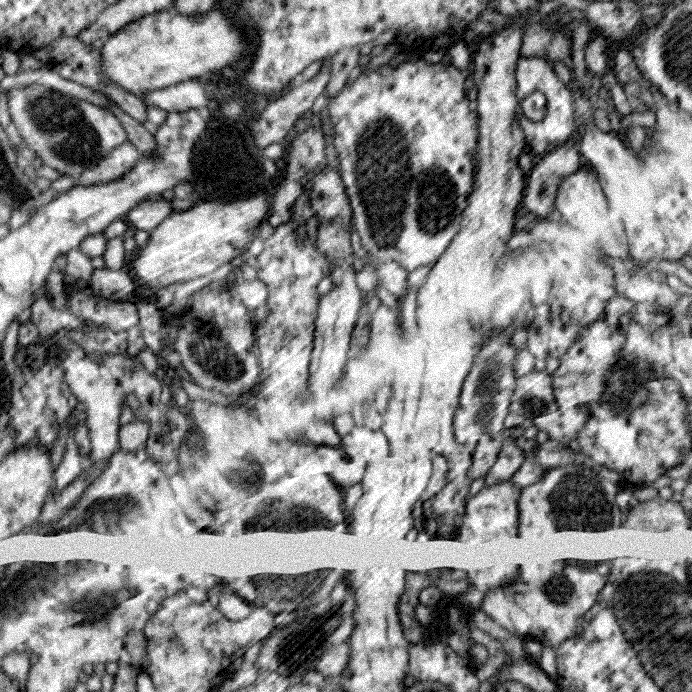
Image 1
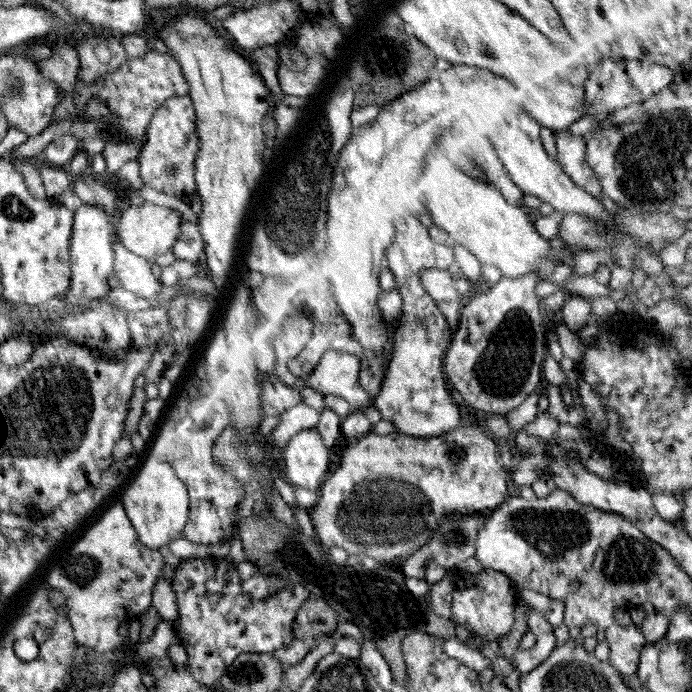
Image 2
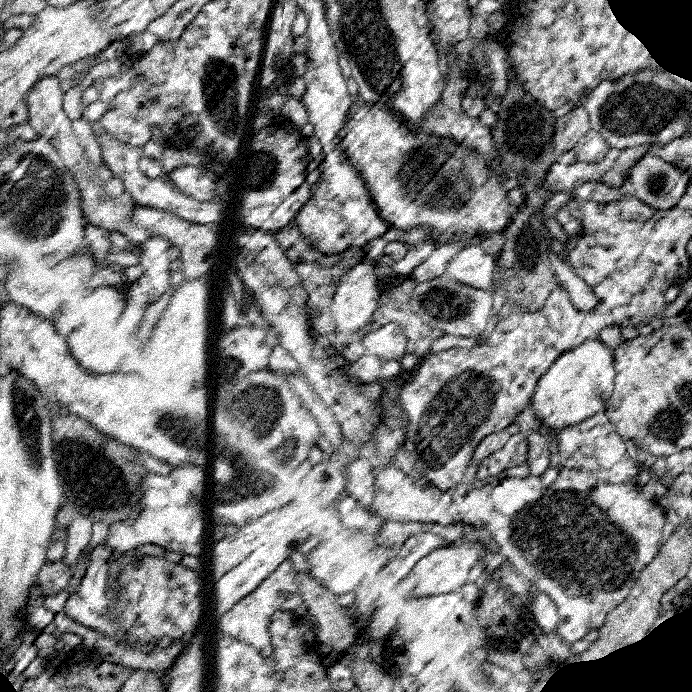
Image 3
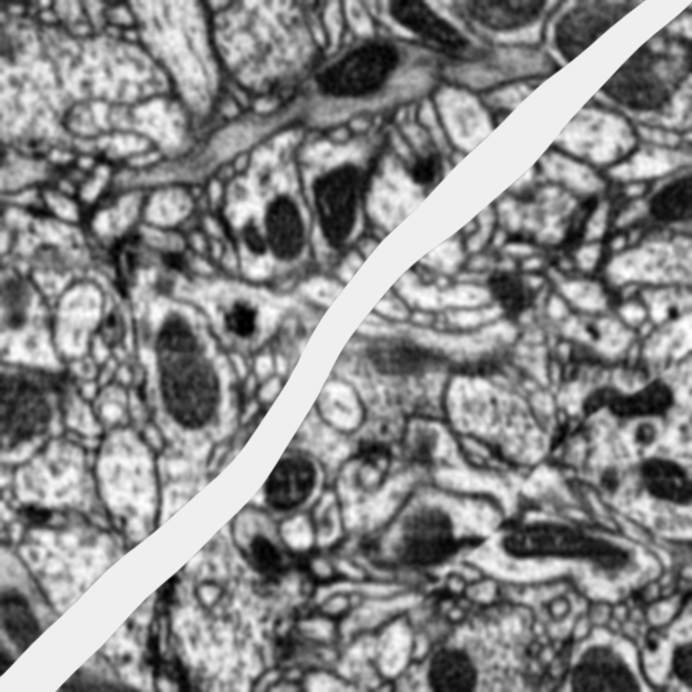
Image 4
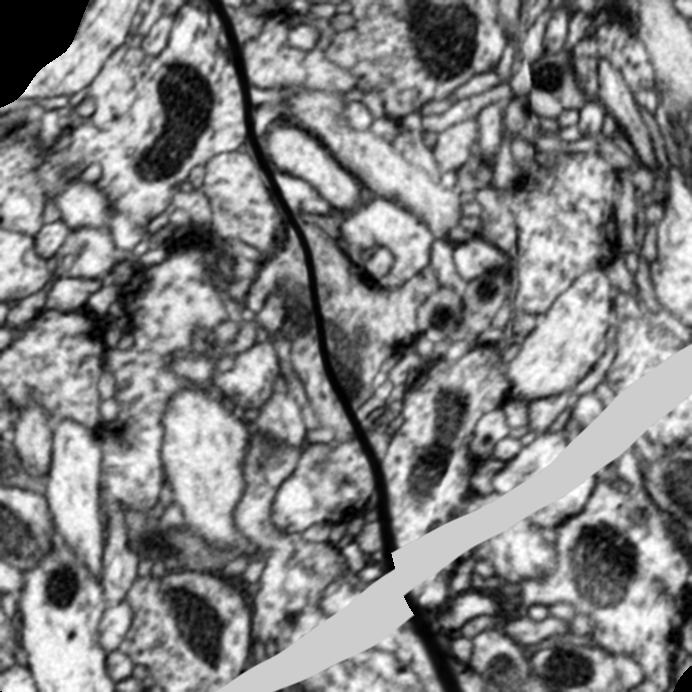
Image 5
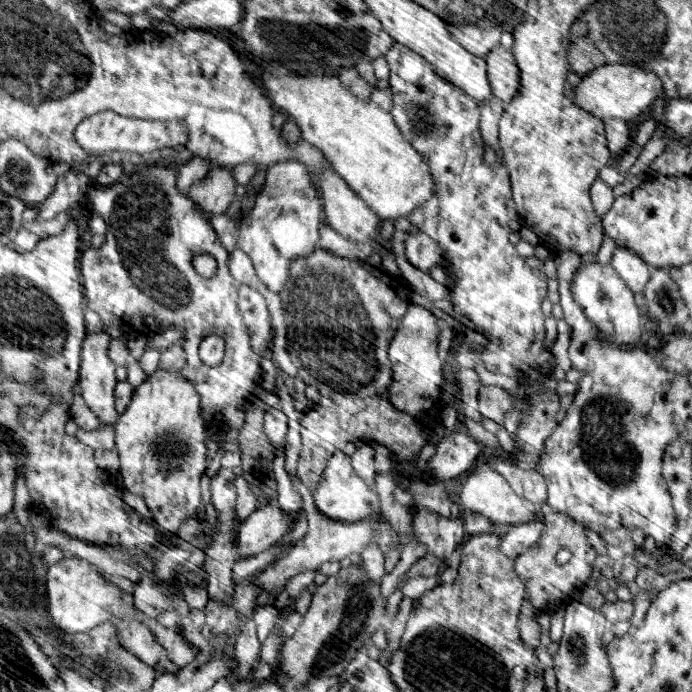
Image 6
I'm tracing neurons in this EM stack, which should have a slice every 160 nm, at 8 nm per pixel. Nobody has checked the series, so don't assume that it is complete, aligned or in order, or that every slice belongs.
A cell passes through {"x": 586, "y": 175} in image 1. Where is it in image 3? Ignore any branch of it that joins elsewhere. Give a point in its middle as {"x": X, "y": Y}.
{"x": 340, "y": 565}

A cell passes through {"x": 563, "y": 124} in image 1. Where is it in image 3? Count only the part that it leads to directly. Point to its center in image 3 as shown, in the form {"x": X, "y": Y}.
{"x": 246, "y": 620}

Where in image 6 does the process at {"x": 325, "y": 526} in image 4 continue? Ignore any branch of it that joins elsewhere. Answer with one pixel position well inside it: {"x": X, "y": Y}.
{"x": 289, "y": 501}

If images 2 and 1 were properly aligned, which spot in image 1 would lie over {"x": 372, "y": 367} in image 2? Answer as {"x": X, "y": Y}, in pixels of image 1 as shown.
{"x": 324, "y": 380}

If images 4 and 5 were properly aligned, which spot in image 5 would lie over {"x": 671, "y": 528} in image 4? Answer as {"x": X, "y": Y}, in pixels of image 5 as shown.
{"x": 196, "y": 26}

